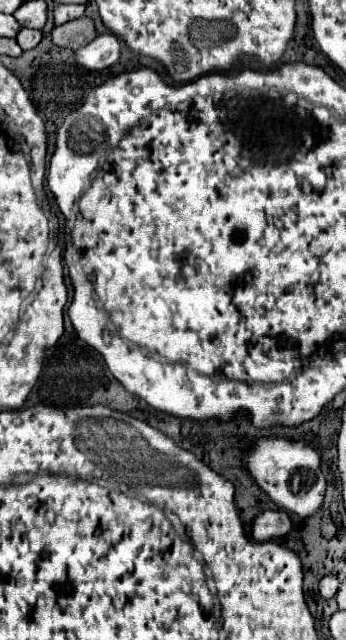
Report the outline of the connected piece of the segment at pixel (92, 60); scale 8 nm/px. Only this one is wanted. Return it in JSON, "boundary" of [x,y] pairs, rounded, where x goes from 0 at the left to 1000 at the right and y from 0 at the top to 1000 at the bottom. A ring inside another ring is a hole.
{"boundary":[[[303,52],[269,61],[269,67],[251,67],[246,73],[217,80],[217,95],[257,108],[257,111],[292,111],[321,105],[350,83],[350,67],[332,55]]]}

